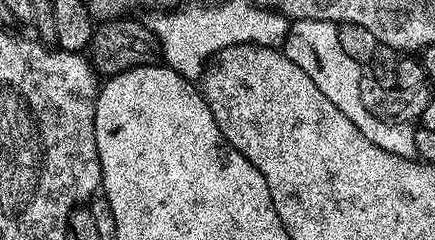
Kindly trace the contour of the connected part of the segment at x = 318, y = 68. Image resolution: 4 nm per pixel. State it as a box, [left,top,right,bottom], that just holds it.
[282,19,419,159]

